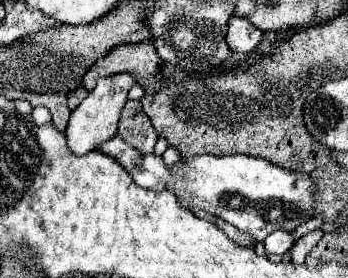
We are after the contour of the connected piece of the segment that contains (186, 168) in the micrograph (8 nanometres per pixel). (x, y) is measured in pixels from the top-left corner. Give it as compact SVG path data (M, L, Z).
M120 137L102 143L100 151L108 153L124 169L128 169L140 187L154 191L172 189L186 209L198 207L206 213L218 215L226 223L234 225L238 233L246 233L254 243L264 241L272 231L292 231L314 217L314 181L310 181L306 173L284 169L266 159L248 155L200 155L190 161L182 159L172 173L166 169L162 157L156 157L154 153L142 155Z

